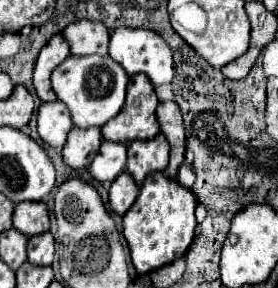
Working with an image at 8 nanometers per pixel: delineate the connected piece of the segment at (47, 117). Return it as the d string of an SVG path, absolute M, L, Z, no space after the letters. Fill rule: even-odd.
M62 101L40 105L40 109L38 109L38 135L46 145L50 145L54 149L62 149L66 143L66 135L70 133L72 127L74 125L70 121L70 113Z

